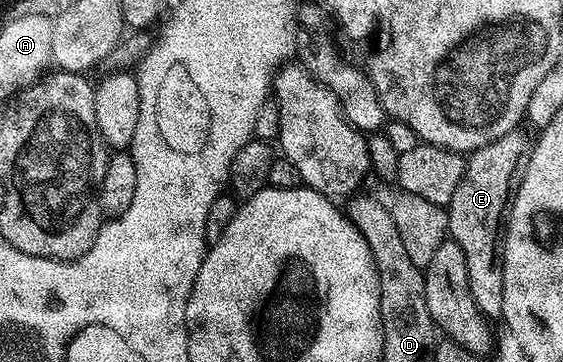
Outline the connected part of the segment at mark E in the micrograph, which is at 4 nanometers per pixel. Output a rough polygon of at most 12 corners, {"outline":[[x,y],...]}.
{"outline":[[528,141],[469,154],[448,206],[481,308],[502,300],[500,234]]}

